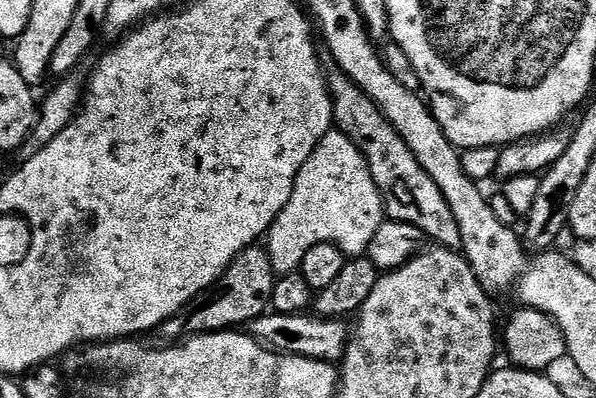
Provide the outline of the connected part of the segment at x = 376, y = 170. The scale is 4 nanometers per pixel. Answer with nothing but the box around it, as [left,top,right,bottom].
[327,73,460,251]

